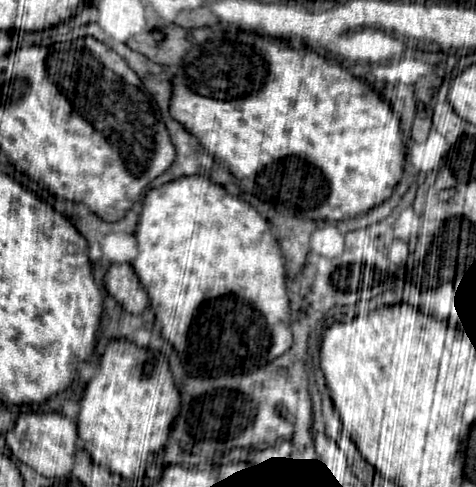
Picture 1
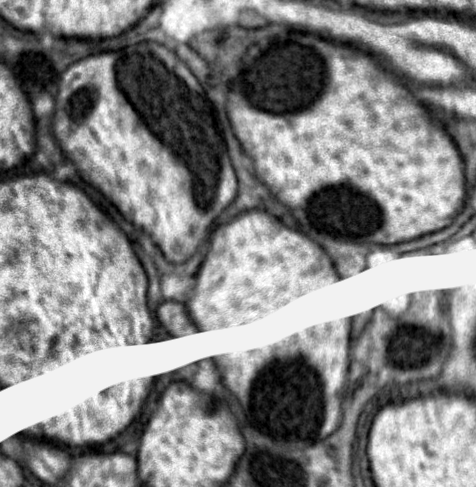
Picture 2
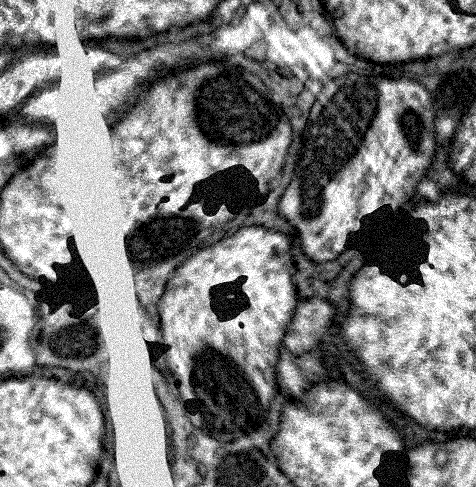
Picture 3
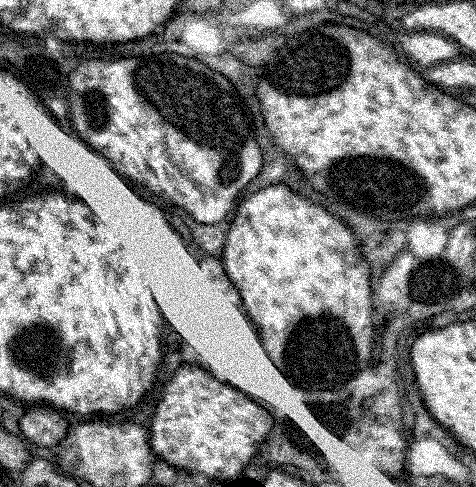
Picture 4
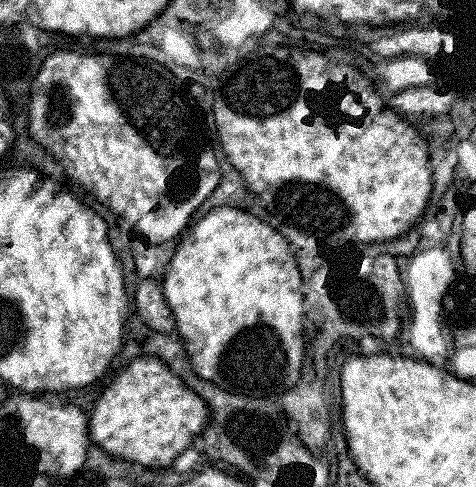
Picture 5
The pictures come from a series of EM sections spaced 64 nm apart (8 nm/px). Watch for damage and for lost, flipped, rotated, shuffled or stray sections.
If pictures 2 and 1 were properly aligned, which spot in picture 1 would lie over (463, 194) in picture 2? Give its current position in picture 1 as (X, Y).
(400, 160)

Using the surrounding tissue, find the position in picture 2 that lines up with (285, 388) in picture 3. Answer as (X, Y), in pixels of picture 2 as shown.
(217, 393)

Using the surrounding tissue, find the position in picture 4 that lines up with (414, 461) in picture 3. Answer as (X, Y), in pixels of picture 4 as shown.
(145, 439)

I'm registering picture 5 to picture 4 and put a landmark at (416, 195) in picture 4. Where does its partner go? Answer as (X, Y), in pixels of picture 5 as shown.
(345, 222)

